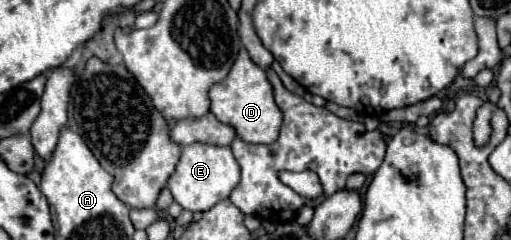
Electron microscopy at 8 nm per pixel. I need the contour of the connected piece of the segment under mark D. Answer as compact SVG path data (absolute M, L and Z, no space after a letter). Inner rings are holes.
M244 48L240 50L230 74L210 88L210 100L210 112L220 122L236 128L240 140L250 144L272 144L272 140L276 140L282 124L282 112L274 102L274 90L266 78L266 70L256 66Z

